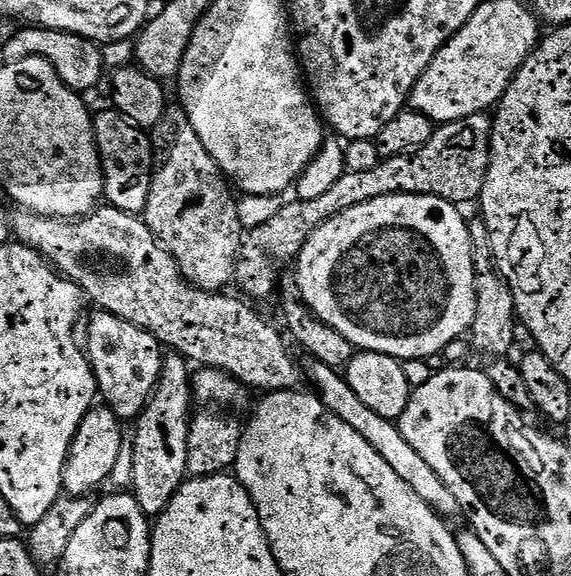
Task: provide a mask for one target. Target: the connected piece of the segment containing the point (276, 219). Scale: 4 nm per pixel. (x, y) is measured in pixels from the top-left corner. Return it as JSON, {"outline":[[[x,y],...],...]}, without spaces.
{"outline":[[[475,112],[473,116],[439,125],[424,145],[406,156],[381,160],[374,170],[366,170],[366,174],[347,171],[319,197],[310,200],[296,198],[294,202],[282,205],[241,239],[233,276],[235,287],[238,286],[249,299],[266,299],[274,290],[268,258],[291,263],[299,257],[301,248],[318,226],[366,200],[406,192],[433,195],[457,206],[464,206],[467,200],[475,201],[484,185],[491,142],[492,120],[485,113]]]}

